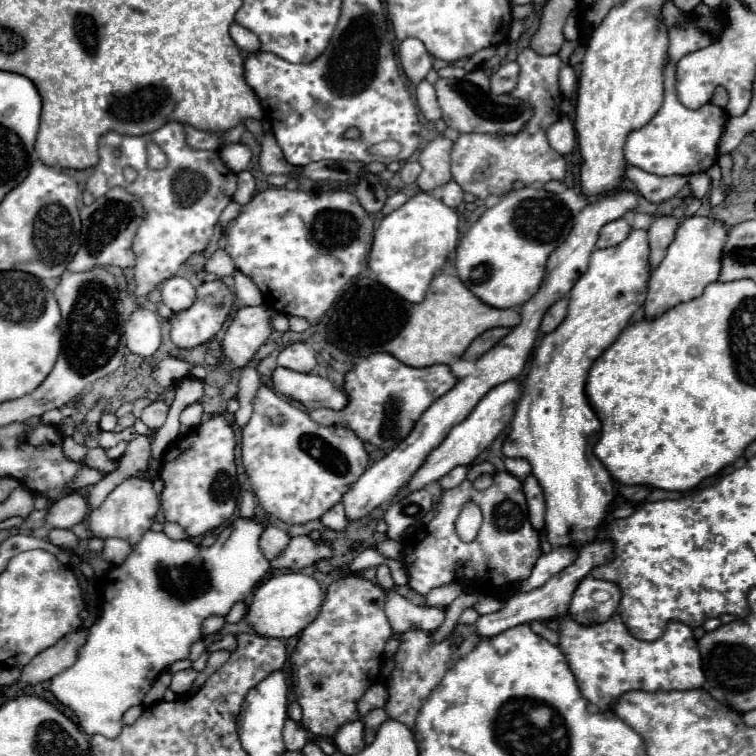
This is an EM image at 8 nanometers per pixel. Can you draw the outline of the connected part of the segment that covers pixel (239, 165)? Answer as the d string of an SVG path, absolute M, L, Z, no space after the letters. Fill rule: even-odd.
M243 143L227 145L227 147L223 147L223 149L219 151L219 155L221 155L223 163L225 163L231 171L235 171L235 173L245 171L247 165L249 165L249 161L251 161L251 151L249 151Z

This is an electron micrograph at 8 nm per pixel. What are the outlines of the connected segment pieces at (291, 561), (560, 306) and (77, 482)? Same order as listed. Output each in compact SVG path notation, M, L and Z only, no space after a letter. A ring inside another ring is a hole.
M293 537L289 545L277 557L271 559L271 567L299 571L311 567L319 559L331 559L331 557L333 557L331 547L325 545L323 541L315 543L309 537Z
M559 299L543 317L541 321L541 331L543 333L551 333L567 315L567 299Z
M83 465L81 471L79 471L79 475L71 481L71 487L73 487L73 489L81 489L81 487L87 487L87 485L95 485L95 483L99 483L101 479L103 479L103 473L101 473L101 471L95 471L95 469Z

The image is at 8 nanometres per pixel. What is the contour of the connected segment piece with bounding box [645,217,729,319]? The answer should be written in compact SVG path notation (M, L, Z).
M687 217L681 221L663 261L655 267L655 271L651 271L645 299L645 319L655 319L667 309L699 297L709 283L717 281L721 271L721 247L725 245L725 231L729 229L721 221L713 221L709 217Z

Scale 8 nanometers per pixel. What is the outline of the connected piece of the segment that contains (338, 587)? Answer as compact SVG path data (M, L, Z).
M359 575L341 577L339 581L333 581L329 585L329 591L327 591L319 617L301 633L295 653L291 655L291 663L293 663L293 681L291 683L293 683L295 699L299 701L299 705L303 709L301 725L309 733L313 733L317 737L333 737L339 731L339 727L359 719L357 701L379 675L381 653L383 653L385 641L393 633L383 607L385 607L385 591L379 585L367 581Z

